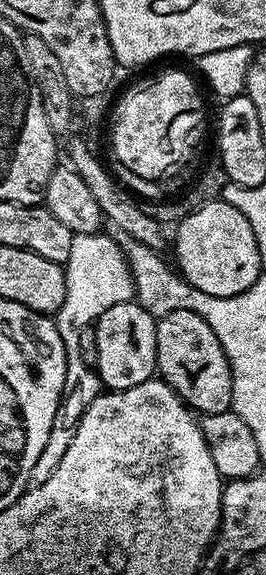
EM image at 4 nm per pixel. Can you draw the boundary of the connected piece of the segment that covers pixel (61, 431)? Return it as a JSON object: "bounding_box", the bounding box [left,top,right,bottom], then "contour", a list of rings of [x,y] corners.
{"bounding_box":[29,231,135,488],"contour":[[[102,231],[73,238],[73,247],[69,249],[69,258],[65,265],[67,273],[67,293],[61,310],[53,319],[61,334],[61,342],[67,351],[67,369],[65,370],[65,386],[63,397],[57,406],[57,414],[53,414],[53,430],[49,430],[49,442],[45,442],[45,450],[37,457],[33,470],[29,470],[29,485],[36,488],[45,486],[49,474],[57,470],[57,462],[65,458],[65,450],[69,450],[69,442],[73,434],[77,434],[77,426],[85,414],[85,410],[101,395],[99,373],[94,367],[86,365],[78,353],[81,330],[94,325],[105,310],[118,304],[135,300],[135,283],[127,265],[127,255],[123,253],[120,241],[111,236],[103,236]]]}

